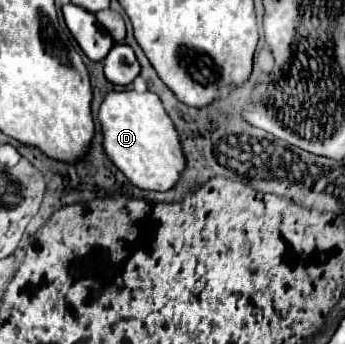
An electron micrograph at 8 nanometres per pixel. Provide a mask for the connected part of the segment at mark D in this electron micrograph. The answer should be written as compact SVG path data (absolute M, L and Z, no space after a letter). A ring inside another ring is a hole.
M109 91L99 107L99 123L105 155L133 185L151 191L167 191L177 183L185 159L175 125L155 93Z

